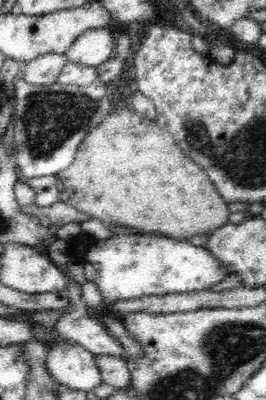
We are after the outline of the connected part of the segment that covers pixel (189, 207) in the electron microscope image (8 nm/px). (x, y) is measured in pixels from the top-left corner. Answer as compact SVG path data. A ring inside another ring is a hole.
M126 108L110 112L104 122L100 122L84 137L73 164L60 171L58 178L60 201L105 224L129 226L146 230L146 233L160 232L174 239L182 239L194 234L213 233L229 222L228 203L220 198L206 172L198 164L194 164L168 134L164 134L156 121L143 118Z

